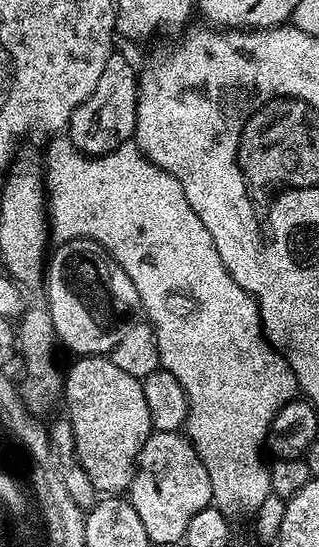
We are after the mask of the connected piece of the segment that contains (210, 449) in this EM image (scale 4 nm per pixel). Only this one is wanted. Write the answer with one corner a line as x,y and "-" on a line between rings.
67,137
52,138
50,143
47,167
45,163
45,202
54,238
92,239
125,269
137,288
137,297
141,297
142,314
155,331
160,368
173,373
185,389
185,434
209,473
214,506
229,517
242,511
258,511
261,501
271,495
271,468
268,460
263,460
269,425
280,409
300,394
293,369
263,333
258,303
225,269
209,229
201,225
201,217
193,213
193,205
185,197
185,189
165,169
145,158
134,142
122,143
108,155
92,156
78,151

